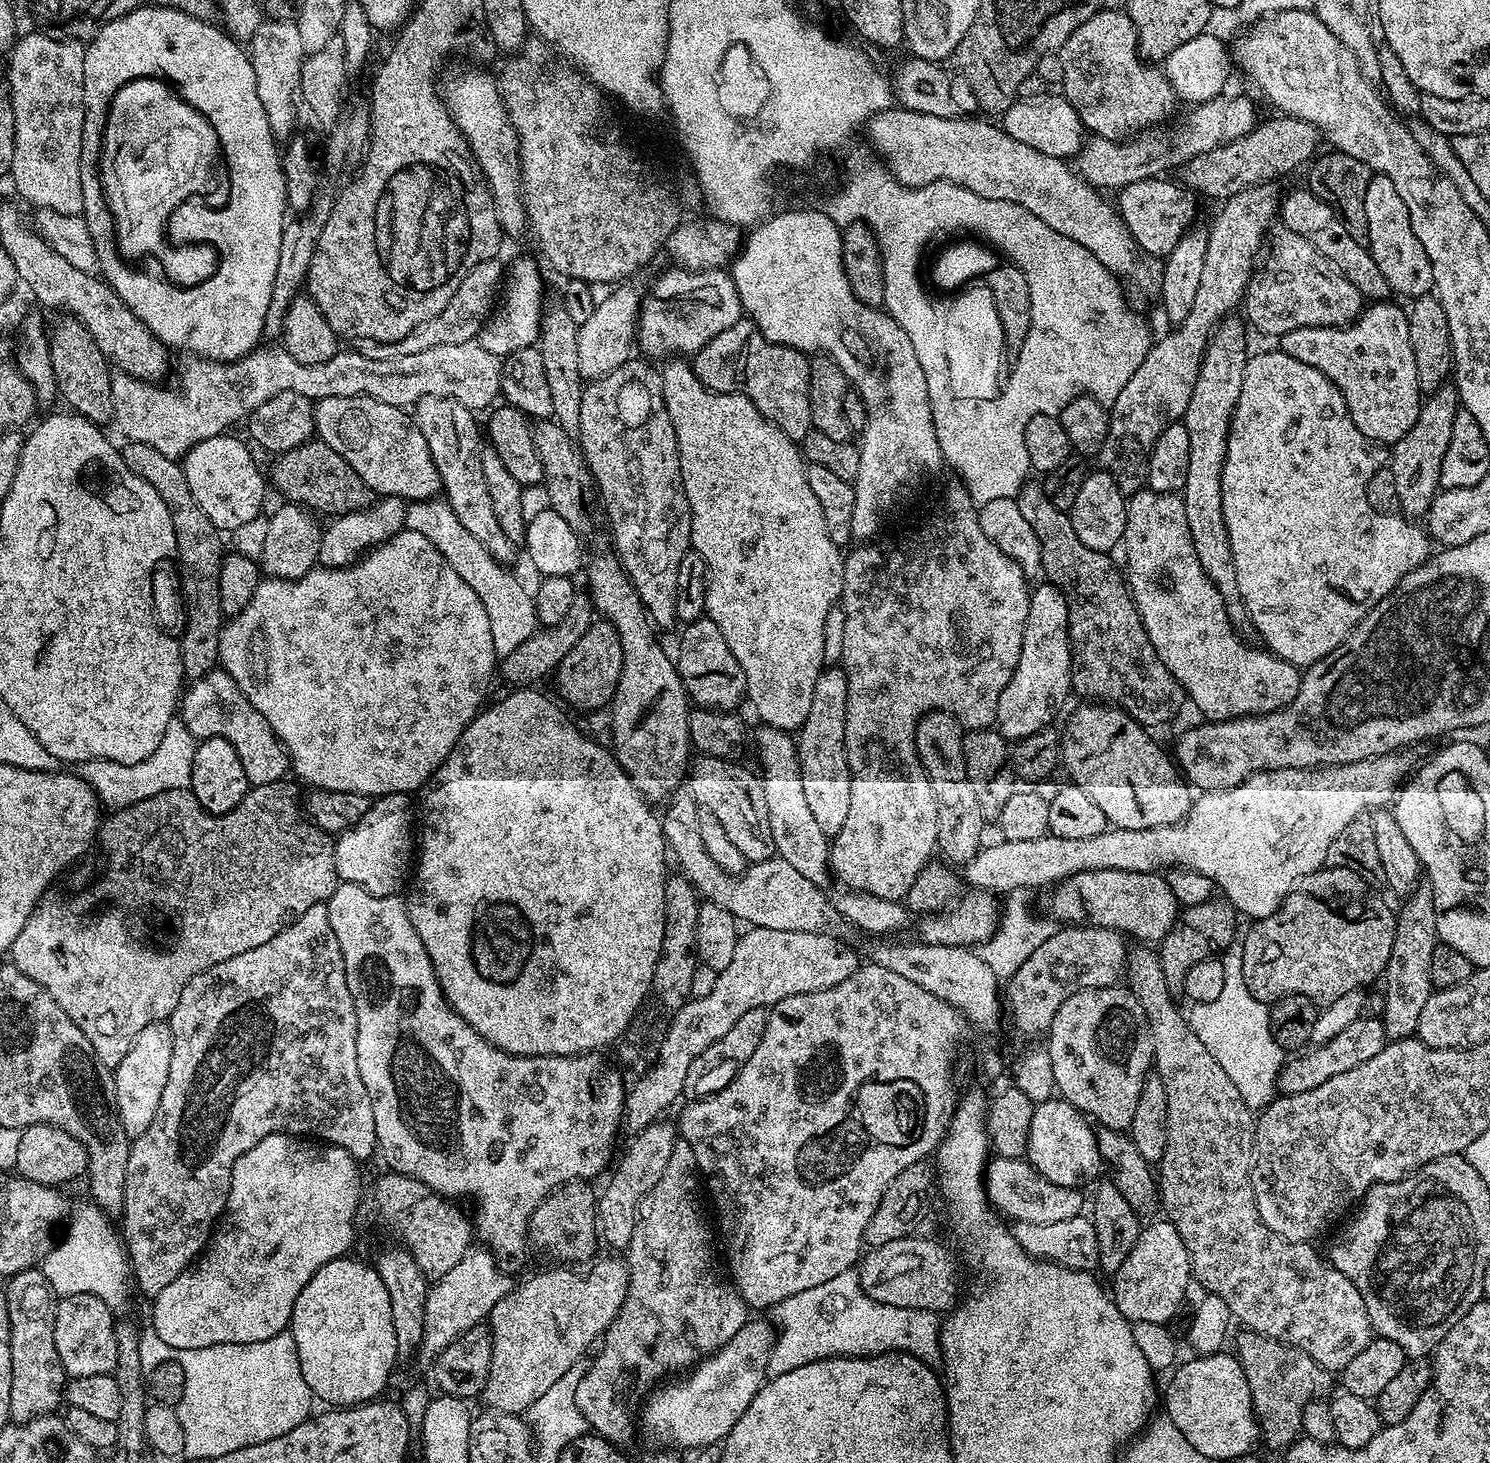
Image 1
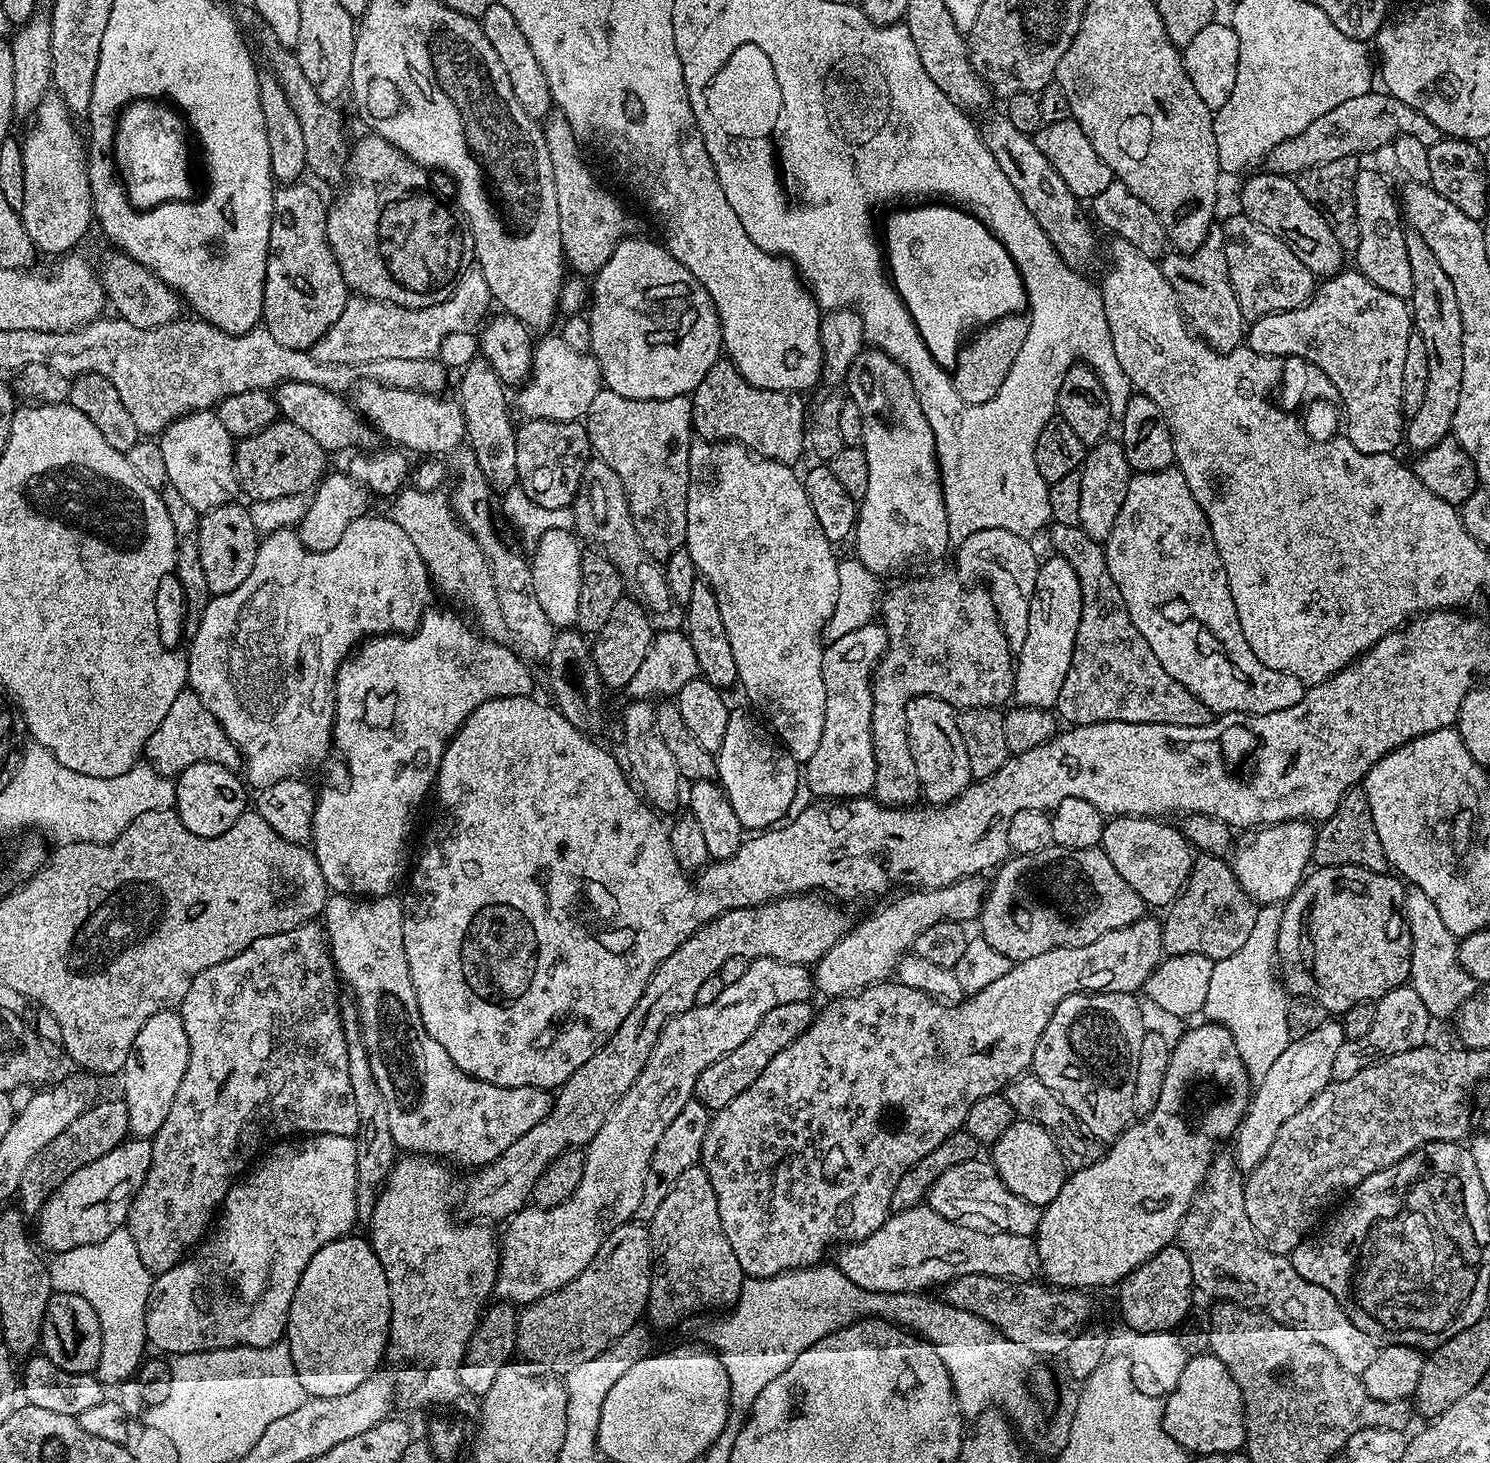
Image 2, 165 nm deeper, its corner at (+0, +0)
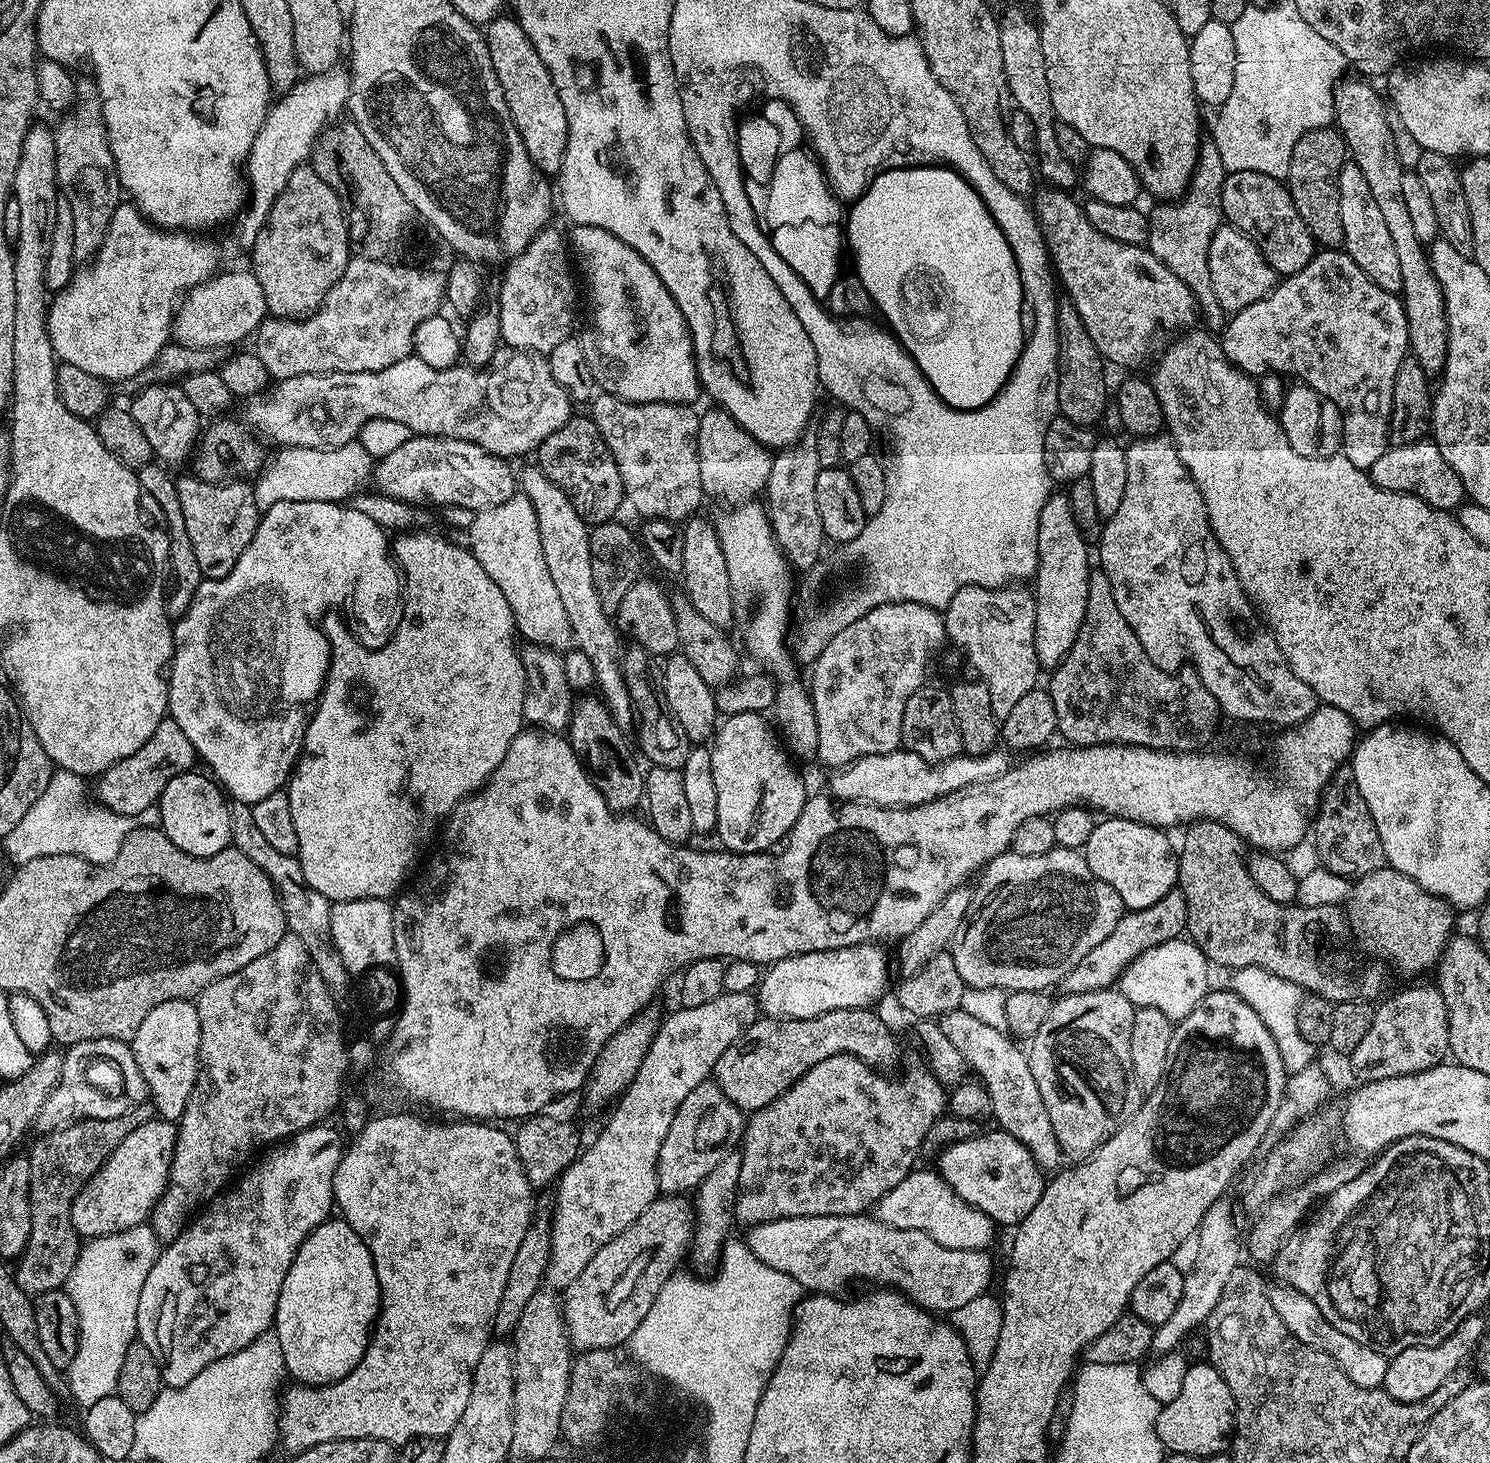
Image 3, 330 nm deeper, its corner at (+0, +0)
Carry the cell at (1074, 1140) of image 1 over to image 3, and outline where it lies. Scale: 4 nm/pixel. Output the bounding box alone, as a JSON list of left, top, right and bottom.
[938,1130,1046,1225]

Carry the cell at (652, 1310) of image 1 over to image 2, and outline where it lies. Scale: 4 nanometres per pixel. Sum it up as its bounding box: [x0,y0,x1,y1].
[646,1164,746,1328]

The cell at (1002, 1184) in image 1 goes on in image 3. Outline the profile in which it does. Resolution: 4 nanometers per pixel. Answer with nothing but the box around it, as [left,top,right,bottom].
[874,1170,997,1250]

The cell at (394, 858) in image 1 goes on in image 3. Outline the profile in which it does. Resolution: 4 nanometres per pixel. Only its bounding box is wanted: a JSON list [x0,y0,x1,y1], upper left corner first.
[286,530,526,901]

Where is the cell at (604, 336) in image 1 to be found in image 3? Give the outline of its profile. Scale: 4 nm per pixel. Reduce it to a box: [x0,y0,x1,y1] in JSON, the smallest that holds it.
[243,346,574,458]

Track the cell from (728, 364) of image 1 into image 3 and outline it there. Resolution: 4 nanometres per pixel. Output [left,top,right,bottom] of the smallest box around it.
[696,406,773,506]

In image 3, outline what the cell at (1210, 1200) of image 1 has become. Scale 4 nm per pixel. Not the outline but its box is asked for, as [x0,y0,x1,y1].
[1268,1283,1389,1388]

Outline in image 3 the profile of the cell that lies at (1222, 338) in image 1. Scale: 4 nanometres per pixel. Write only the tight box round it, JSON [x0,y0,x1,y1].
[1147,138,1229,330]

